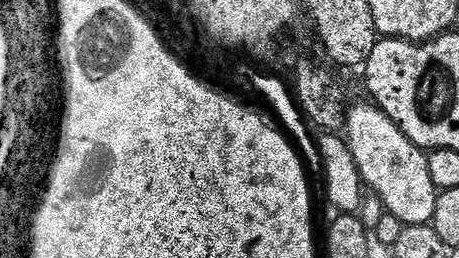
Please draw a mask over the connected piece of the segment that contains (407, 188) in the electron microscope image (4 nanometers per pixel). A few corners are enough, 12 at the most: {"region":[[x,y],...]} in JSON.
{"region":[[374,102],[345,139],[386,211],[431,224],[439,192],[419,148]]}

